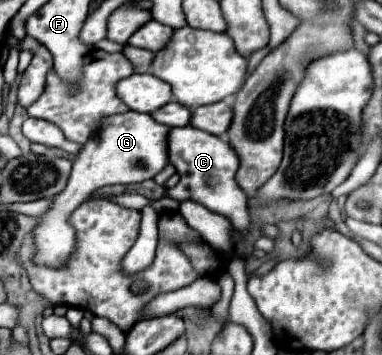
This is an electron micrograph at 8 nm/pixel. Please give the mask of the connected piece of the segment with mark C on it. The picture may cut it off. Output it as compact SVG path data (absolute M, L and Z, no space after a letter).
M189 125L175 127L169 131L169 163L181 175L181 189L167 189L167 197L173 197L177 201L191 199L195 203L201 203L213 213L221 213L223 217L227 217L243 235L247 234L250 225L247 195L235 183L239 159L227 141Z

